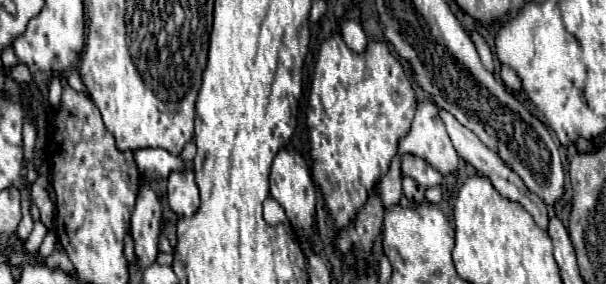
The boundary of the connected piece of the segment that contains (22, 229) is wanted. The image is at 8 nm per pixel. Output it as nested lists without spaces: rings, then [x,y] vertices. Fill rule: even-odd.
[[[22,187],[20,193],[22,193],[22,221],[18,225],[16,235],[20,239],[28,239],[28,235],[32,233],[32,227],[34,227],[34,221],[32,221],[32,215],[30,215],[30,191],[28,187]]]

